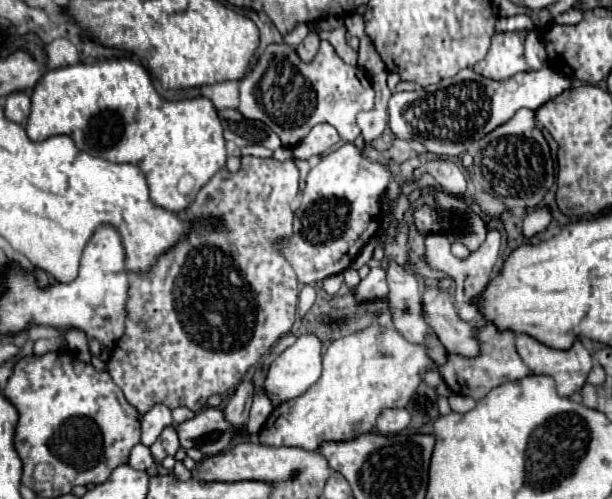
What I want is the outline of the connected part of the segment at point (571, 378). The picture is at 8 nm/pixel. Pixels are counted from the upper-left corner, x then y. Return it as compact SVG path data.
M517 334L515 342L517 342L519 356L531 368L533 374L545 374L545 376L551 376L555 380L555 386L557 386L559 396L571 396L573 392L581 390L581 386L587 380L587 374L593 368L593 358L591 358L591 354L585 350L585 346L581 342L573 342L573 346L569 350L549 348L543 342L531 338L529 334Z

